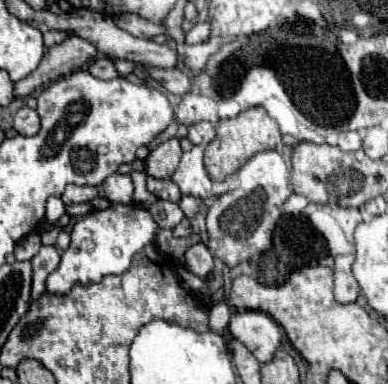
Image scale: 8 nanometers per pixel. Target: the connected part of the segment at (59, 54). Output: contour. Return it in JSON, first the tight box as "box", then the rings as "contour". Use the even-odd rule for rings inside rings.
{"box":[16,35,98,97],"contour":[[[76,35],[68,37],[64,43],[52,47],[50,53],[44,55],[32,75],[16,83],[16,97],[30,95],[42,85],[71,74],[74,69],[78,71],[82,67],[88,67],[96,59],[96,55],[98,55],[98,49],[90,41]]]}

